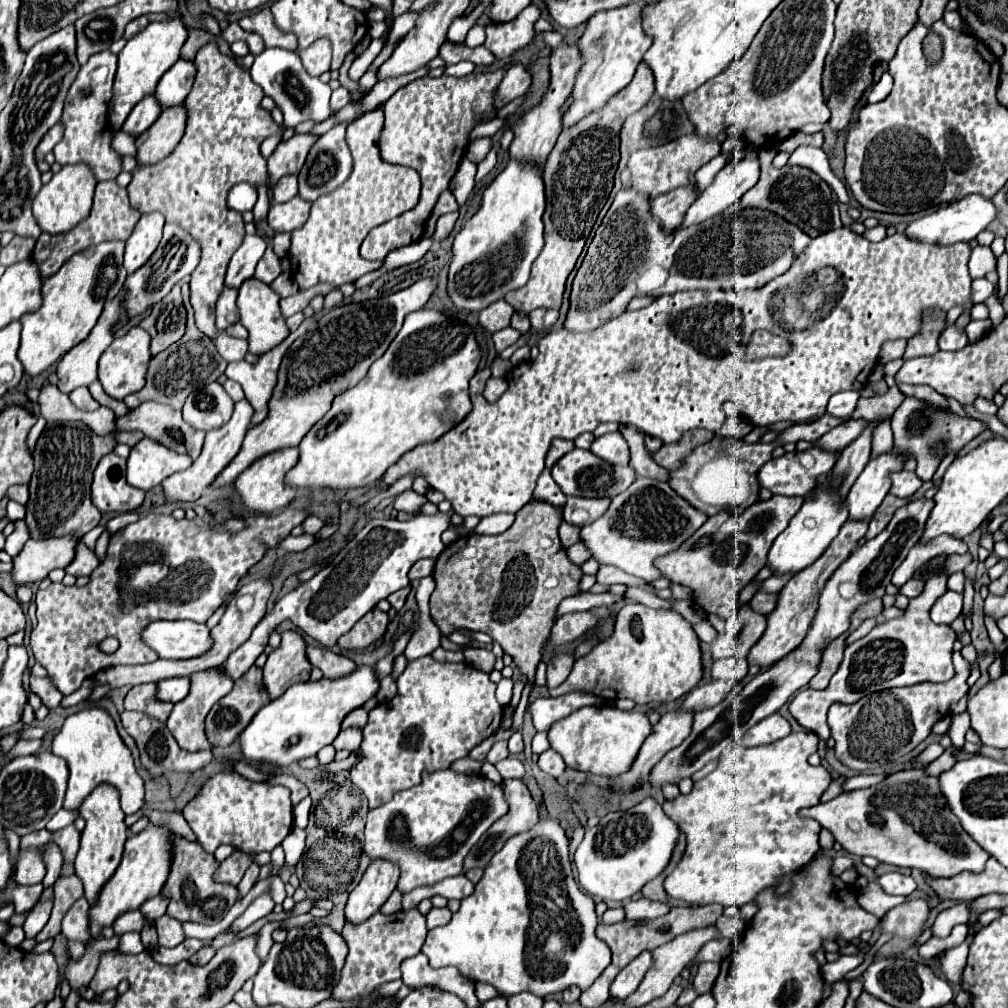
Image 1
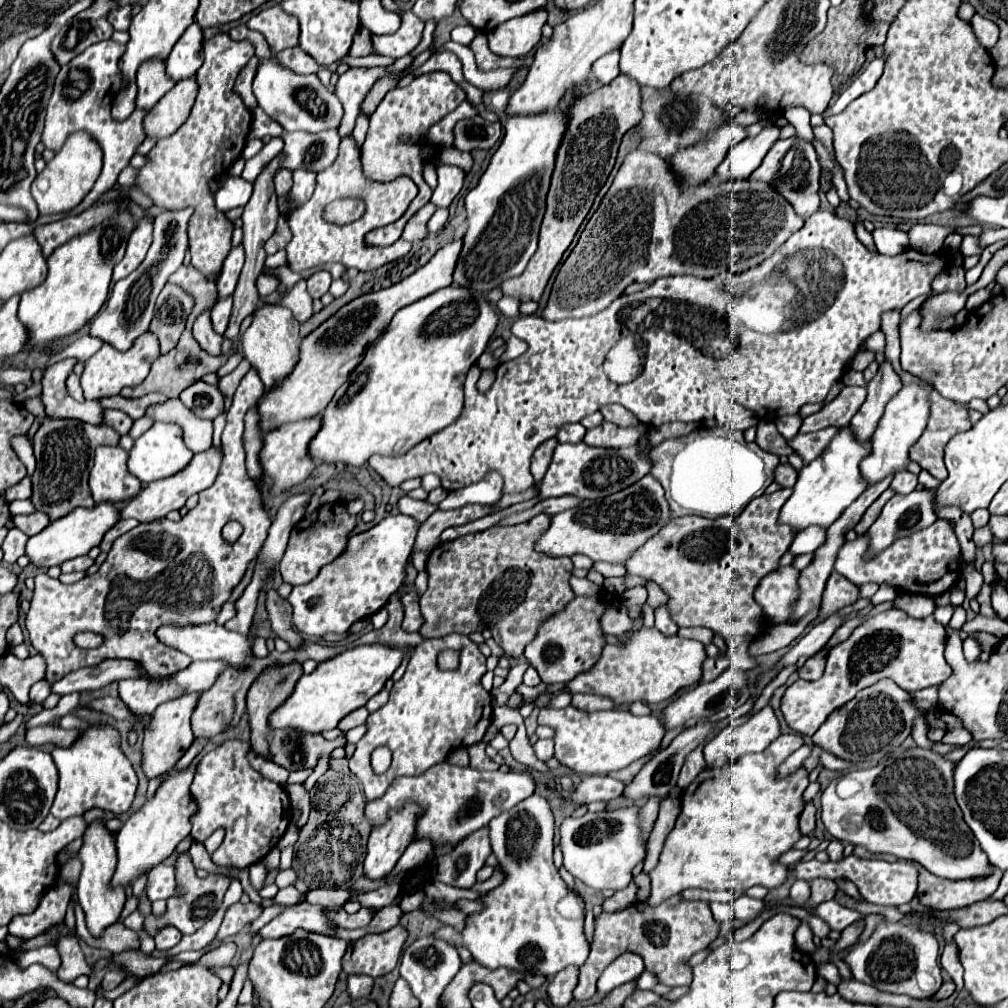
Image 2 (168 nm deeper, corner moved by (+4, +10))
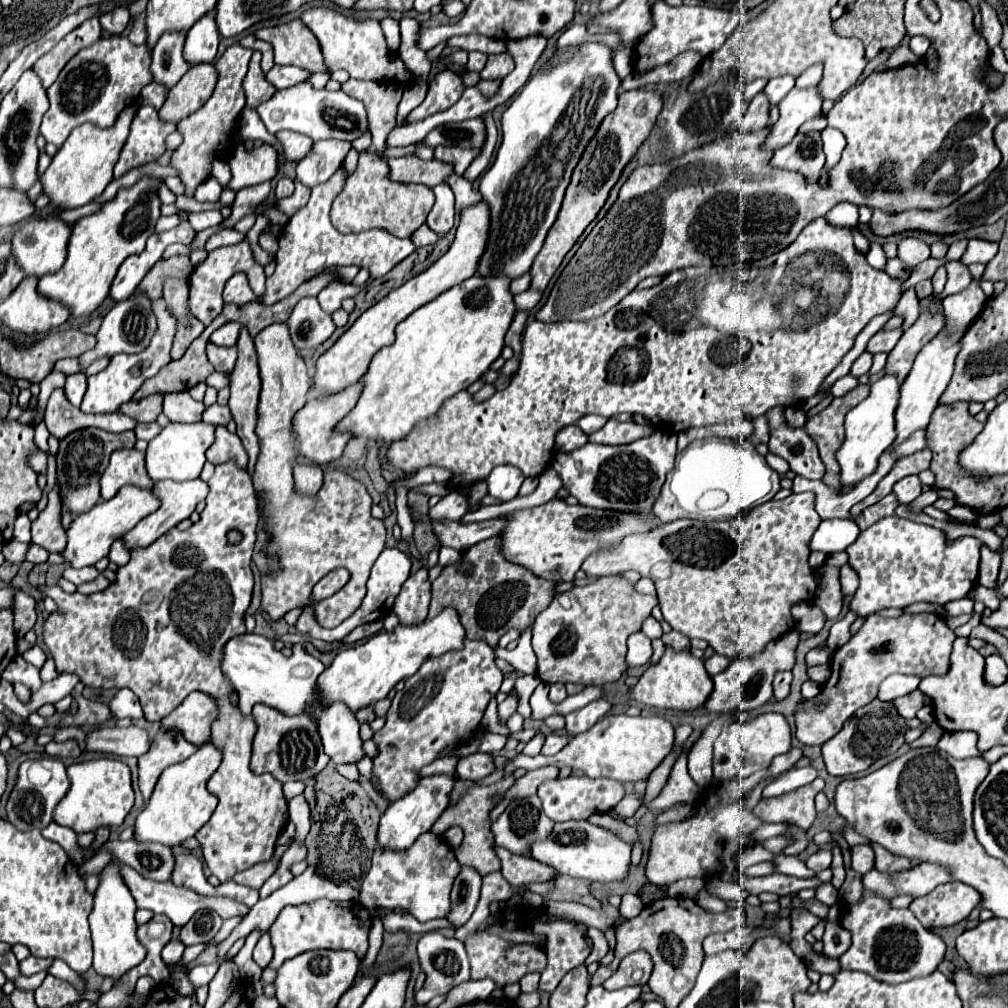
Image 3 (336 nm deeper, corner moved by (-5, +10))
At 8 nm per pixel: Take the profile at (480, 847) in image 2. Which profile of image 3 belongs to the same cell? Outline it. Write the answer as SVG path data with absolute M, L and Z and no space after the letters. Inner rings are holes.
M462 867L460 875L454 881L452 897L450 897L450 913L446 915L454 931L460 929L474 913L474 907L480 897L480 885L482 885L482 877L474 869Z

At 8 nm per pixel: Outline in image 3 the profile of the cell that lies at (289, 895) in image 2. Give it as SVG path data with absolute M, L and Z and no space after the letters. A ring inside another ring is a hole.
M264 933L264 935L260 937L260 941L256 943L256 947L254 947L254 961L256 961L262 969L266 969L266 967L270 965L270 961L272 961L272 947L270 947L268 933Z

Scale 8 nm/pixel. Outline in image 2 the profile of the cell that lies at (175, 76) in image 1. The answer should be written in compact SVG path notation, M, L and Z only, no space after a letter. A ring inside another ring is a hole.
M193 23L183 35L181 39L175 43L173 51L169 53L169 57L165 59L165 73L177 83L181 79L193 77L197 73L197 69L203 65L203 53L201 53L201 45L203 45L203 33L201 27L197 23Z

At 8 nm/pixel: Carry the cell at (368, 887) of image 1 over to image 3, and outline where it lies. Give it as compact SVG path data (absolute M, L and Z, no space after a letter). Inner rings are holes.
M430 775L418 781L418 785L406 793L402 799L394 801L386 813L380 819L380 829L378 829L378 843L384 847L392 849L406 849L410 847L422 833L430 831L434 821L442 815L442 811L448 807L448 797L450 797L450 785L454 785L456 775Z

